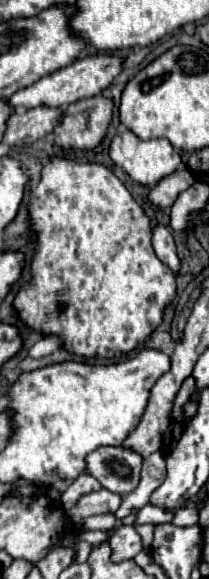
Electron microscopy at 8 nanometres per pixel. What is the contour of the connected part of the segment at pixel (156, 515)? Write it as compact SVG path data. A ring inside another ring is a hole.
M147 503L139 513L137 513L137 523L171 523L173 515L179 509L165 509L165 507L157 507Z

